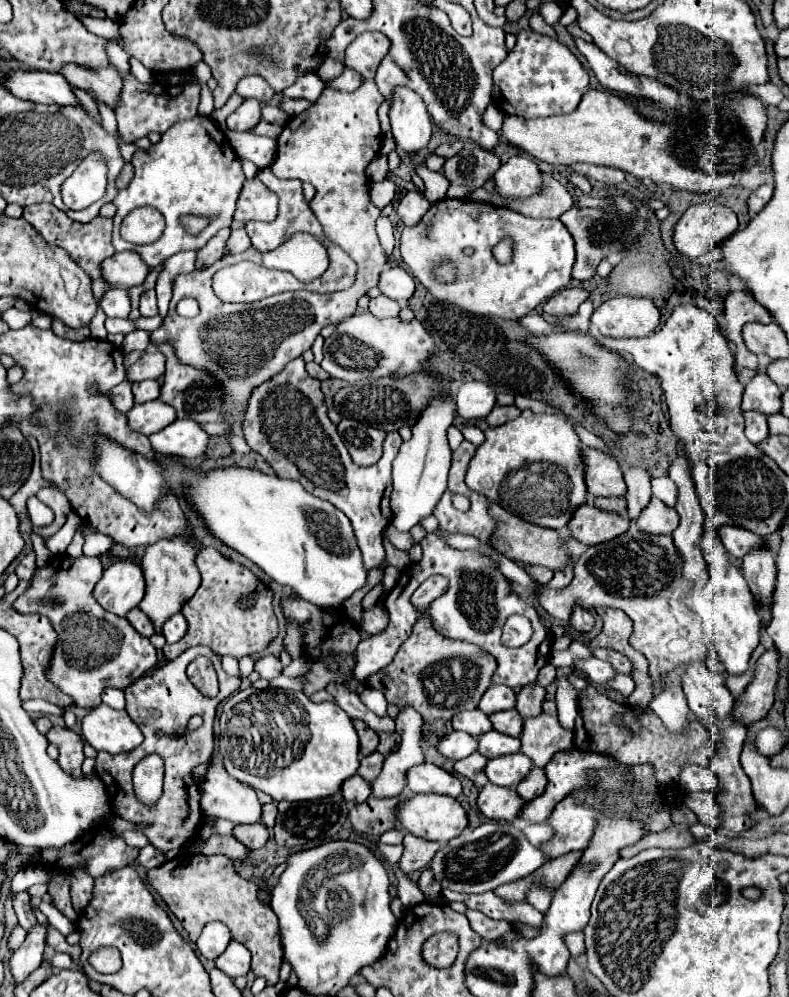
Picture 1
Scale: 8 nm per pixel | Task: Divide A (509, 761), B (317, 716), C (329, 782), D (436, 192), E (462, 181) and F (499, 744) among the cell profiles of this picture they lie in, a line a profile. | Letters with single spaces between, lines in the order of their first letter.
A
B C
D
E
F

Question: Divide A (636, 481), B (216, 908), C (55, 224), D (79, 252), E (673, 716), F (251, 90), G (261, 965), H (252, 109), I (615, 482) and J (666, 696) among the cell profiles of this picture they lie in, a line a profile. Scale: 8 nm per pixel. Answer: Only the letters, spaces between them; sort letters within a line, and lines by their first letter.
A
B G
C D
E J
F
H
I

